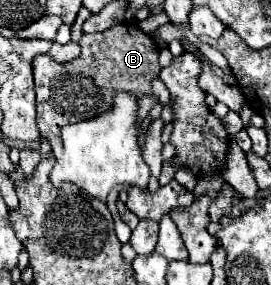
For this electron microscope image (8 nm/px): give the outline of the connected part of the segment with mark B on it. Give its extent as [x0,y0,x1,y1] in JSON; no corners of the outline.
[33,23,161,157]

